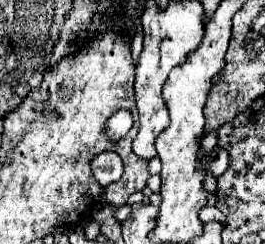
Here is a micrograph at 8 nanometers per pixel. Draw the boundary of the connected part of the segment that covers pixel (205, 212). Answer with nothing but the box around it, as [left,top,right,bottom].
[200,206,226,224]

